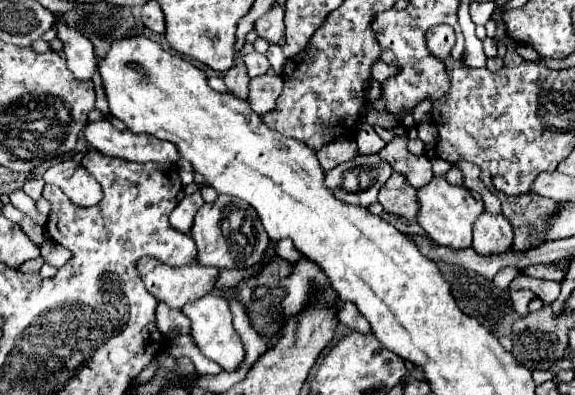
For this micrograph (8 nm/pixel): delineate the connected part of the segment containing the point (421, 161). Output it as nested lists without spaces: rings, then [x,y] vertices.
[[[394,136],[392,142],[388,142],[378,156],[382,160],[386,160],[394,170],[398,170],[400,174],[406,174],[408,182],[418,188],[424,186],[426,182],[430,182],[434,178],[430,160],[426,156],[416,156],[408,150],[408,138],[406,136]]]

